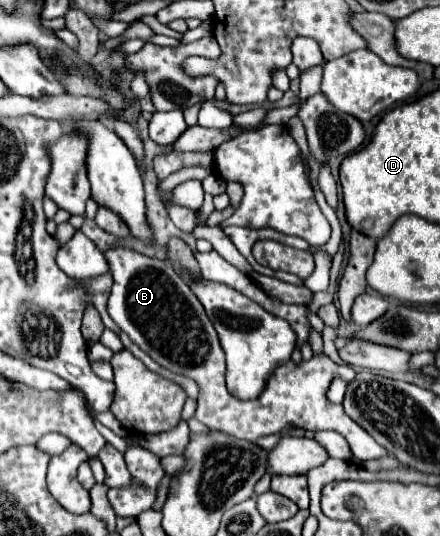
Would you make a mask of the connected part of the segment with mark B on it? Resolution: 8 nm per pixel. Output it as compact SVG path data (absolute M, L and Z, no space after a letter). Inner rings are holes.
M130 249L106 251L106 259L114 277L112 293L108 299L110 317L156 363L174 373L188 375L198 383L200 397L196 419L206 427L246 441L278 433L286 427L304 431L332 429L348 441L350 451L356 459L364 461L388 455L386 449L378 445L360 425L356 425L340 405L332 405L326 397L326 391L334 377L340 377L344 381L354 379L356 371L352 367L336 365L324 353L312 355L310 361L302 361L300 365L296 365L294 361L286 361L276 367L258 399L236 399L228 393L224 383L226 363L218 335L204 307L198 303L196 295L190 293L190 287L180 279L180 275L166 261L144 257Z

